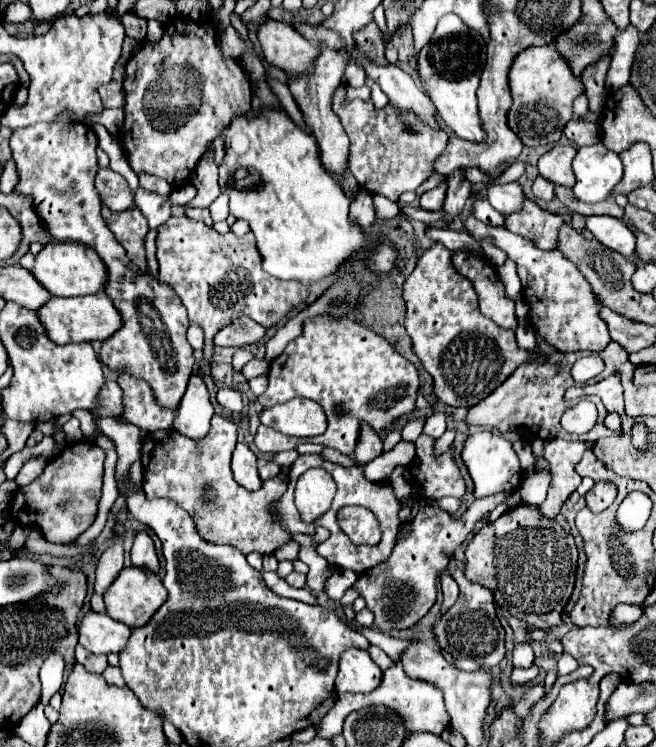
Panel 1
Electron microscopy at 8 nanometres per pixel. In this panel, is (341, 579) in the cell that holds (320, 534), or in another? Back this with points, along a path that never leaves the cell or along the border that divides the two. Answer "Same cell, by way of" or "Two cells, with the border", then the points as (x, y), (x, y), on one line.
Two cells, with the border (323, 591), (325, 580), (327, 580), (327, 578), (329, 578), (329, 576), (334, 572), (334, 569)

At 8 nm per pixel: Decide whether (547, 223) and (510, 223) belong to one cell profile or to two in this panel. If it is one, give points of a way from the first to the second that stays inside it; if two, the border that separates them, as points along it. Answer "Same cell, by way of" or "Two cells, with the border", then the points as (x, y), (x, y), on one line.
Same cell, by way of (548, 217)

